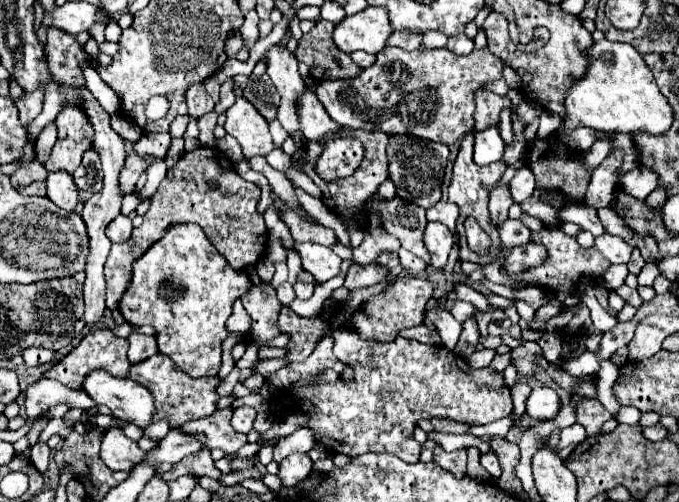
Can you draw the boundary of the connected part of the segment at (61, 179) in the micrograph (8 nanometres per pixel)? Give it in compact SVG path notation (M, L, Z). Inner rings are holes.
M49 173L47 177L47 197L67 213L73 213L77 207L77 187L69 173Z

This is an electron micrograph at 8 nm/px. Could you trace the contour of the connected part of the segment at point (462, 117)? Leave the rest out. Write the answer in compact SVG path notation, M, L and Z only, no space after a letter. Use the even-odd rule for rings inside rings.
M385 47L377 53L375 65L363 69L355 81L323 81L315 95L323 103L327 115L351 129L383 131L387 135L411 133L429 141L453 145L457 139L473 131L473 89L485 81L501 79L503 61L487 47L475 49L467 57L455 57L447 49L403 51Z

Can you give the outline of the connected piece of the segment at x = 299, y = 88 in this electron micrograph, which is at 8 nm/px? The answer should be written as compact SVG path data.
M273 45L269 51L265 51L265 61L267 61L267 75L281 93L281 107L277 119L281 121L283 129L291 135L299 129L299 117L295 117L295 105L297 99L307 91L305 81L297 71L295 55L291 55L287 49Z

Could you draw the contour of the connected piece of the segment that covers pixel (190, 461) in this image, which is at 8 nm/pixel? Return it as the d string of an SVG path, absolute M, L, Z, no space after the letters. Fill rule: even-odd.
M201 449L199 453L191 453L183 461L175 463L167 473L161 475L161 479L163 481L173 481L173 479L177 479L181 475L187 475L187 473L193 473L195 477L211 477L211 479L221 477L221 473L213 465L213 459L211 459L209 451Z

